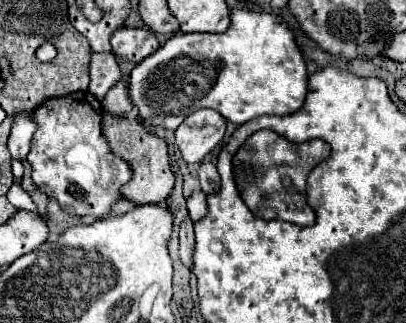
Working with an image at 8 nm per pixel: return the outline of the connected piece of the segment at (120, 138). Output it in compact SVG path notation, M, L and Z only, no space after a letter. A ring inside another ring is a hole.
M107 110L103 112L103 134L111 144L111 150L125 158L131 168L133 168L133 178L121 188L123 198L133 200L135 204L157 204L167 200L167 196L173 192L173 184L175 184L175 176L171 172L171 164L169 164L169 148L167 142L159 136L155 136L153 132L149 132L145 128L145 124L135 118L129 120L127 116L113 116Z

